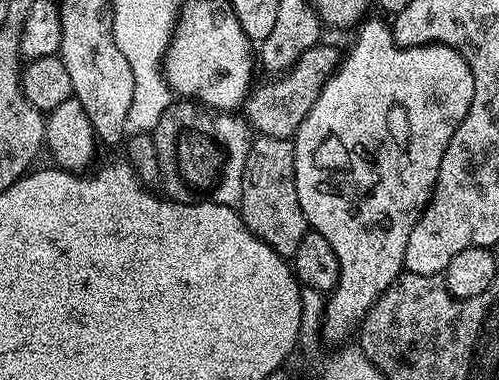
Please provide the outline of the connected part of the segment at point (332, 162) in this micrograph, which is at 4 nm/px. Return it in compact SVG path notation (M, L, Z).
M368 17L354 31L354 33L356 32L356 42L348 48L347 54L345 50L335 73L321 88L313 108L309 108L305 120L301 120L299 131L296 132L293 139L295 143L297 200L301 200L301 212L305 212L308 227L316 230L321 236L325 236L325 240L329 240L329 248L333 248L339 265L339 279L334 290L330 291L329 297L326 299L321 319L322 338L324 337L329 342L339 342L338 344L346 343L350 339L347 337L350 334L352 337L358 331L359 324L369 312L369 308L373 308L375 301L398 280L400 274L404 273L405 244L409 244L409 232L413 232L417 220L431 200L431 193L435 191L435 181L441 172L441 160L445 156L445 148L449 148L449 140L453 140L453 132L457 132L461 120L465 120L465 116L473 104L473 88L475 87L473 72L469 68L469 64L452 46L438 44L401 46L392 38L391 26L388 23L383 23L379 18L370 18Z

